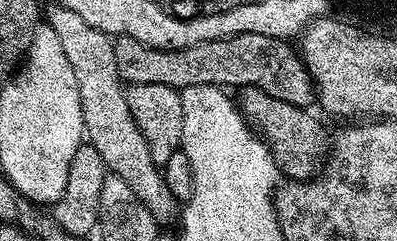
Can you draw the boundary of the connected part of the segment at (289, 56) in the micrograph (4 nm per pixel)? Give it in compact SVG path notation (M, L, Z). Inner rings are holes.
M235 35L218 41L199 43L195 47L186 49L153 49L149 45L139 43L130 37L118 37L113 42L115 47L115 63L122 82L129 85L142 85L143 83L159 83L178 91L186 89L188 85L216 85L218 87L259 87L259 91L267 91L267 95L275 95L275 99L283 99L283 103L291 103L302 107L309 107L315 101L315 86L313 76L305 62L301 60L300 52L293 49L288 40L267 35Z

